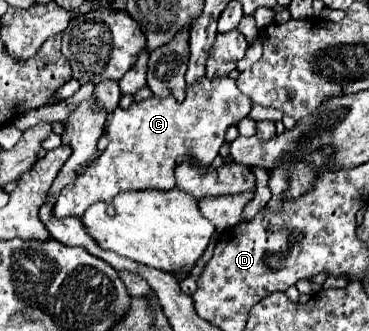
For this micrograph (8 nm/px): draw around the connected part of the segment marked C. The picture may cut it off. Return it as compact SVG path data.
M228 76L222 78L202 78L194 86L188 86L186 100L180 104L170 98L148 98L134 102L128 110L116 108L106 122L106 136L110 140L108 148L96 158L84 174L80 174L72 184L68 184L54 206L56 218L76 216L82 218L86 208L96 202L110 204L116 194L130 190L172 190L174 188L174 168L178 156L192 156L202 166L210 166L218 156L224 142L226 128L248 116L252 100L244 96L236 82Z

